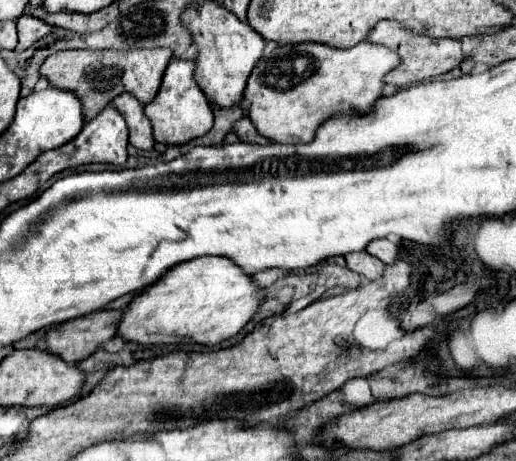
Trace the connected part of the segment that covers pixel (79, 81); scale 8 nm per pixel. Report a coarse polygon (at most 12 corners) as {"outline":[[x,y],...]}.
{"outline":[[167,48],[67,50],[39,74],[77,94],[85,122],[129,92],[149,104]]}

